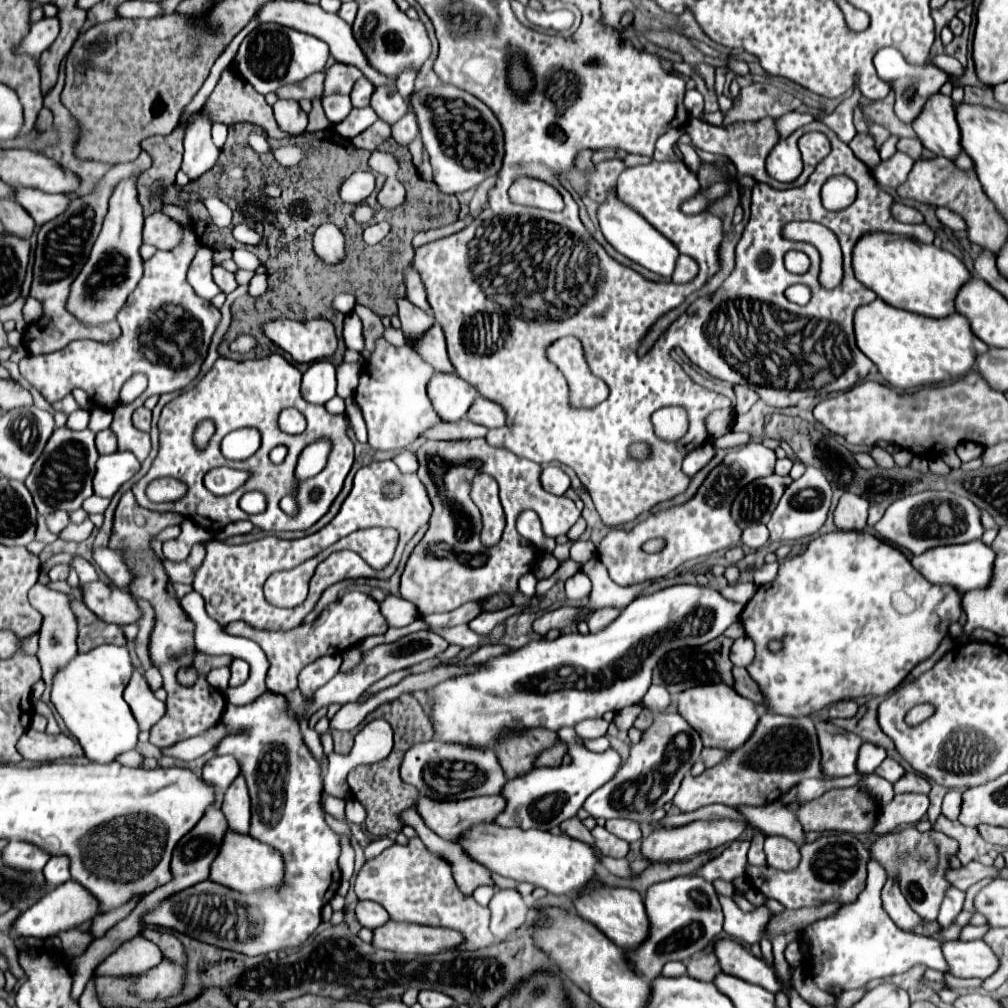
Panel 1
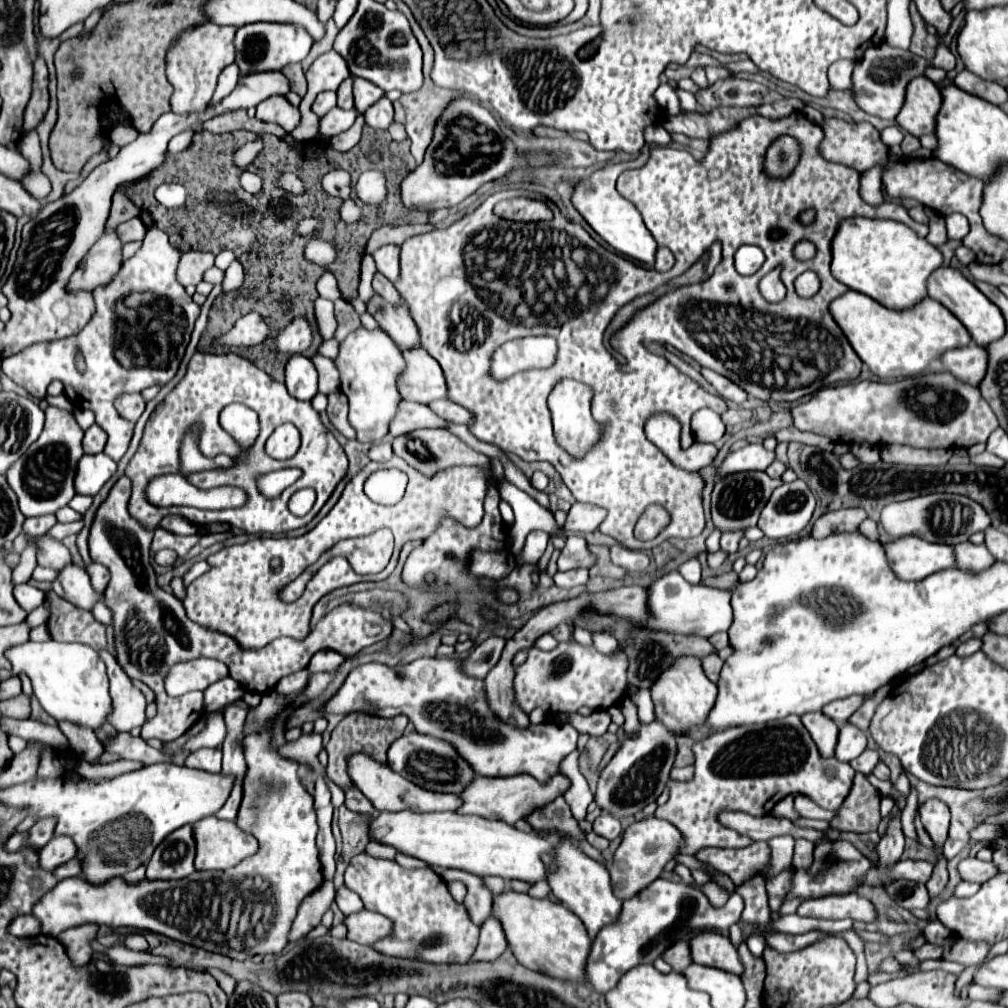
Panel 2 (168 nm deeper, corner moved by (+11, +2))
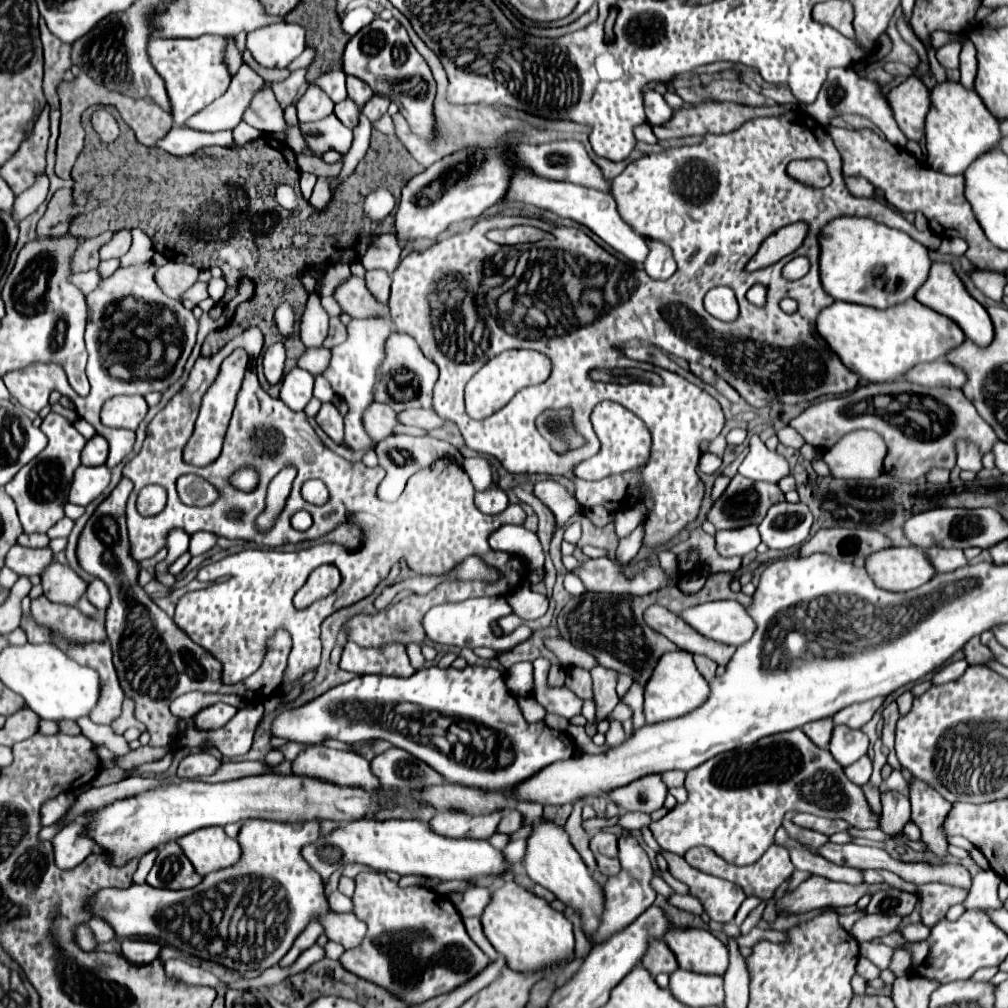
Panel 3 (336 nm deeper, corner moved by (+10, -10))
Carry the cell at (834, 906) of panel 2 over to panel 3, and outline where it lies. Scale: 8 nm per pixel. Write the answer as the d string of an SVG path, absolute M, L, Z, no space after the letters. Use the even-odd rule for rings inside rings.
M864 914L858 918L850 930L850 936L858 942L872 942L880 936L886 936L898 928L902 918L890 918L890 916L876 916L876 914Z

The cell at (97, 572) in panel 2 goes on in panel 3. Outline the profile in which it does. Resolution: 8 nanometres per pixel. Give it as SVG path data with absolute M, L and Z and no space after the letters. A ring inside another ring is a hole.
M94 580L88 584L88 592L86 592L86 598L90 600L90 604L94 604L100 612L106 610L106 606L110 604L110 594L108 594L108 588L102 580Z

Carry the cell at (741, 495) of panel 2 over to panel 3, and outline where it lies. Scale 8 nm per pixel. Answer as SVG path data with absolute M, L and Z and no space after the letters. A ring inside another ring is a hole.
M736 474L732 478L732 482L728 484L728 488L724 490L724 494L714 502L710 514L708 514L708 520L716 526L716 530L732 530L732 528L744 528L744 526L750 526L750 524L760 524L762 518L766 516L768 508L772 504L778 504L784 500L784 494L782 490L776 486L776 484L768 484L768 482L754 482L754 480L748 480L740 474Z

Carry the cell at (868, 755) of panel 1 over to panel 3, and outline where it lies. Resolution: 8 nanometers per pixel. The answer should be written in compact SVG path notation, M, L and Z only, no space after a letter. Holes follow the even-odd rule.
M836 726L830 740L830 754L840 766L850 766L868 752L868 736L862 730L850 730L846 726Z

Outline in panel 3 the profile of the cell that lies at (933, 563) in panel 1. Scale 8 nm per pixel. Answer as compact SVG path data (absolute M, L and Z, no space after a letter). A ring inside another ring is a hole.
M914 546L874 552L866 560L866 570L878 588L890 592L916 590L936 574L930 558Z

